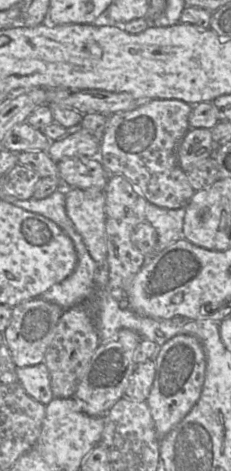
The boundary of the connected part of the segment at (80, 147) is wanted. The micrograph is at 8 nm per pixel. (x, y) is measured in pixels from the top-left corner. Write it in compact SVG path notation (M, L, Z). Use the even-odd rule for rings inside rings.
M79 130L51 142L46 151L56 163L69 157L97 158L100 153L100 141L85 130Z

